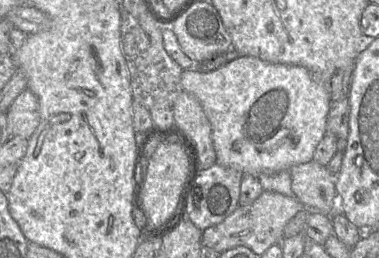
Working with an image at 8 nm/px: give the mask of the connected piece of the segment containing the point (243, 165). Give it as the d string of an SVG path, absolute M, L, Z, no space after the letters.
M241 56L210 72L185 69L181 74L181 85L183 90L196 97L210 121L216 163L244 174L274 173L307 163L313 160L315 149L326 134L327 116L332 103L329 82L320 82L302 66Z

